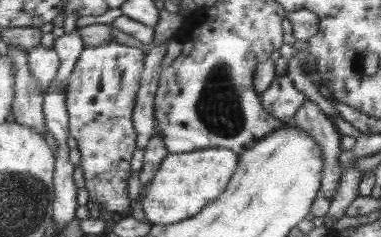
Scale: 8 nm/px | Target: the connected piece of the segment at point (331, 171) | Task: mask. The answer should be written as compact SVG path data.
M309 99L301 106L294 115L292 123L296 124L299 129L303 129L307 135L311 135L311 139L315 139L315 143L319 143L319 149L323 151L323 159L326 165L323 166L323 196L330 200L339 189L339 179L341 179L343 166L339 164L339 155L343 150L341 146L342 131L337 126L336 120L322 112L322 109Z

